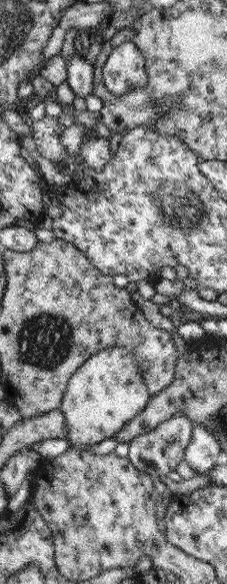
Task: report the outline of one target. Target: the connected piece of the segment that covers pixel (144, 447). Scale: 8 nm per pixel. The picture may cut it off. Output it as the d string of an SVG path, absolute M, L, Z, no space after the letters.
M174 413L170 419L158 424L154 430L133 438L128 458L142 472L153 476L167 476L185 457L185 450L190 446L192 429L195 427L186 413Z

